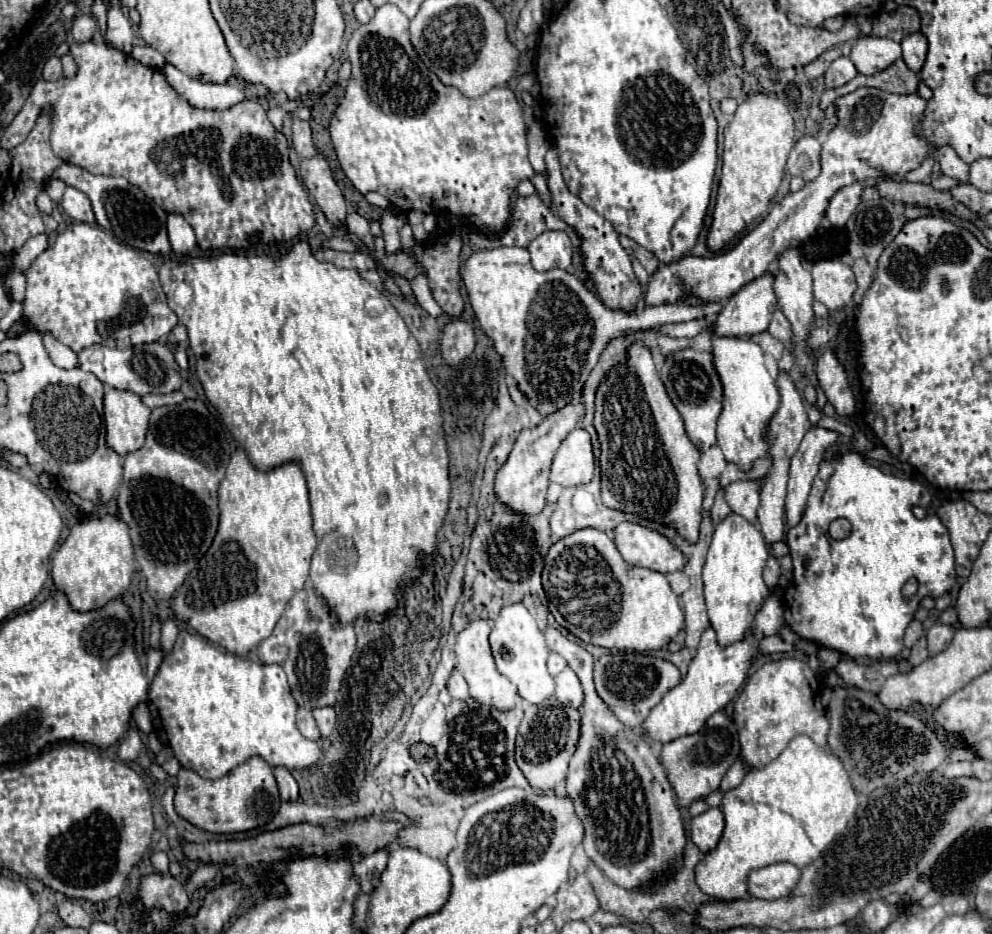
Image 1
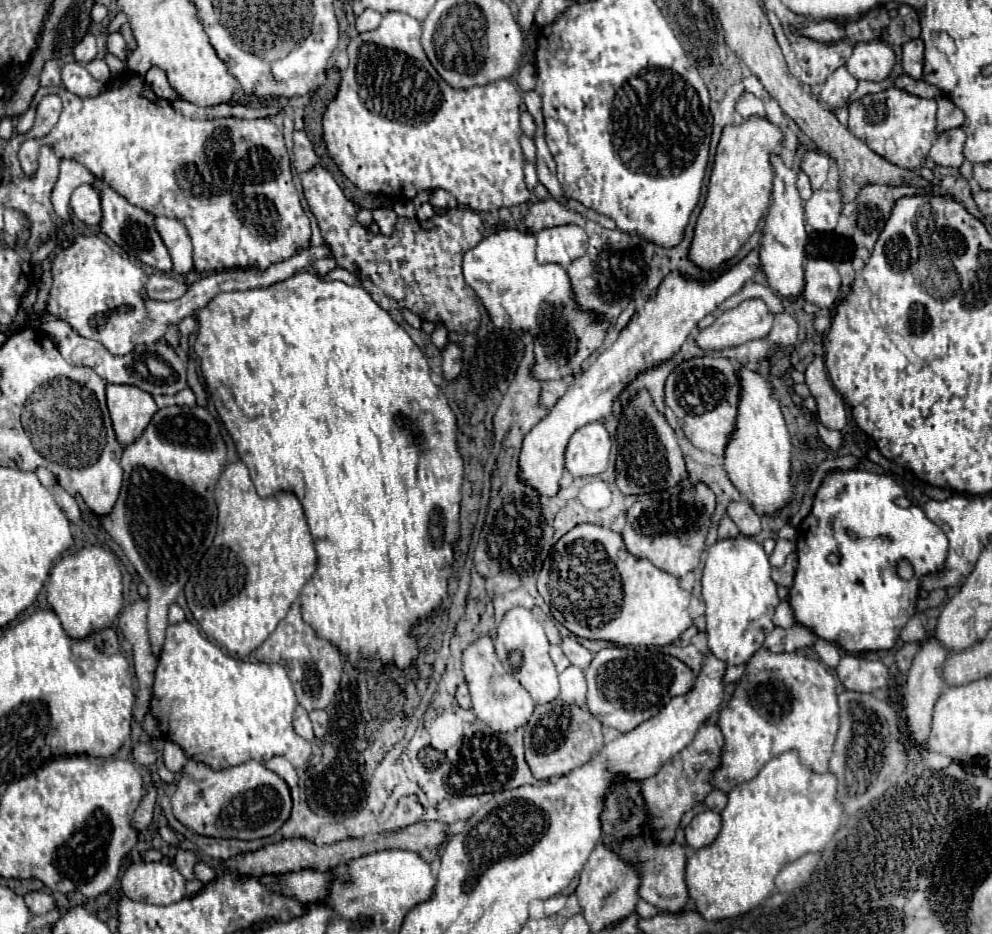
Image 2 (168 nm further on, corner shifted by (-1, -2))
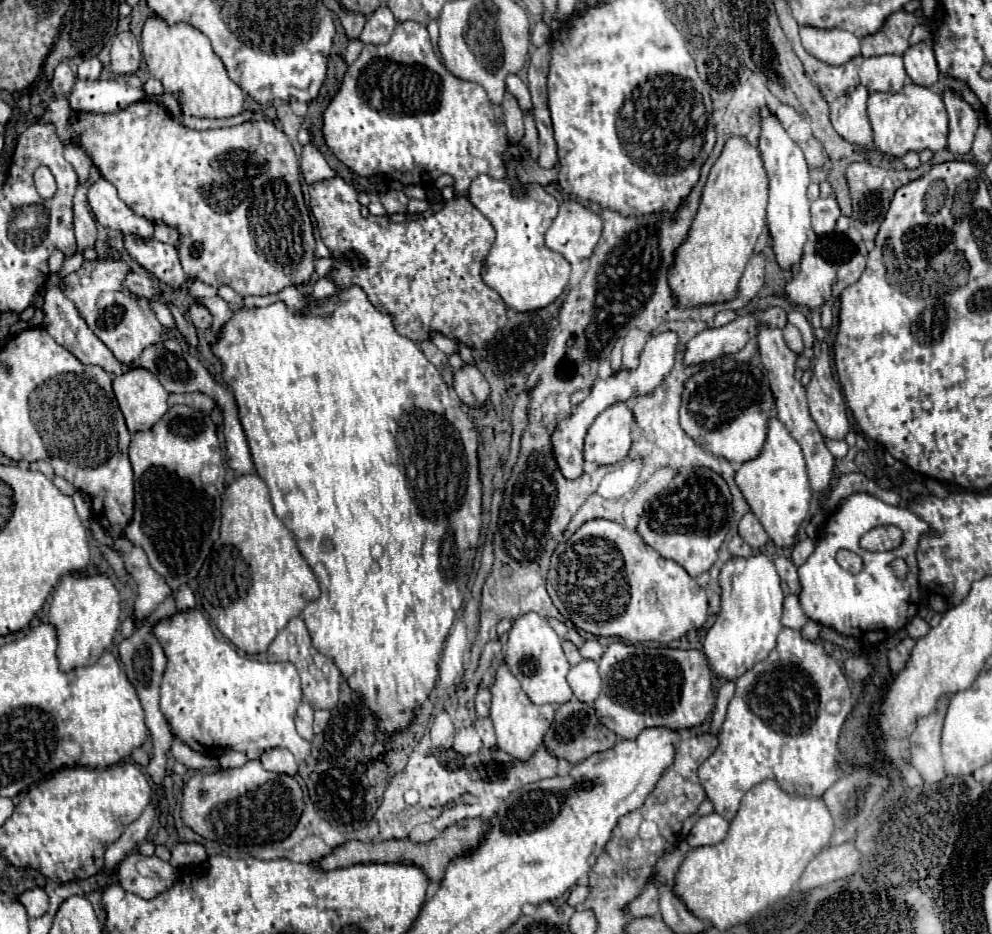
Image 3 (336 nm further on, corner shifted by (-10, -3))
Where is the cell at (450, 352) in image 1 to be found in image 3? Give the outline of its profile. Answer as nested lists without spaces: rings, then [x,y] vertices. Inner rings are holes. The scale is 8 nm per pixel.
[[[474,365],[454,371],[454,391],[468,407],[482,407],[488,401],[488,381]]]

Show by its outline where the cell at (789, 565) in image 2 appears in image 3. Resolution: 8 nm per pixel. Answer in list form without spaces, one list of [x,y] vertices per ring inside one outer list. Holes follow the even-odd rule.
[[[804,539],[804,541],[798,541],[792,549],[792,561],[794,565],[802,565],[814,551],[814,545],[816,545],[816,539]]]

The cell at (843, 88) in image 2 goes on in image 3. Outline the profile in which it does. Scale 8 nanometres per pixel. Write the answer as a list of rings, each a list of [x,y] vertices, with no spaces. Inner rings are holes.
[[[856,87],[852,93],[838,97],[830,105],[830,121],[836,133],[844,137],[848,143],[872,151],[876,147],[872,141],[872,127],[866,115],[866,101],[868,101],[868,89]]]

